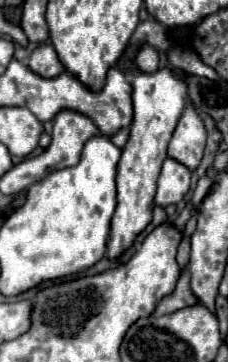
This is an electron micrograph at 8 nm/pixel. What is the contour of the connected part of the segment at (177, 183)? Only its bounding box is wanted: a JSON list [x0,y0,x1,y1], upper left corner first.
[155,158,191,206]

